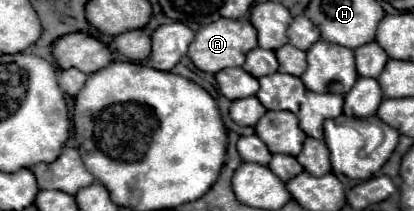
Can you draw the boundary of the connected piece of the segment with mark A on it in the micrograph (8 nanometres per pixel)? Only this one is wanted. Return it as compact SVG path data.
M218 18L216 22L206 24L196 32L194 40L188 46L188 58L194 62L196 68L210 72L210 74L216 74L216 72L230 68L230 66L242 66L246 54L250 50L254 50L256 46L258 46L256 28L250 24L248 18L240 18L240 20Z

